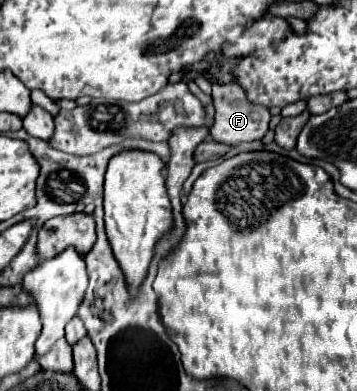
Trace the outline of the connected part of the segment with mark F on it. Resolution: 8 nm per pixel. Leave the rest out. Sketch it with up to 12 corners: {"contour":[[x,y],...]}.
{"contour":[[212,82],[209,136],[233,146],[267,134],[269,110],[237,82]]}

